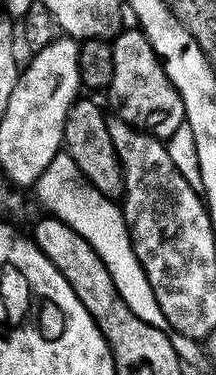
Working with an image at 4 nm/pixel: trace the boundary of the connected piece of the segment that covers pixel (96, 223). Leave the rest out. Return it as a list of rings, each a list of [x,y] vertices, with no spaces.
[[[64,152],[56,154],[47,164],[47,168],[41,173],[41,179],[35,183],[37,198],[46,206],[48,213],[58,218],[63,224],[75,228],[87,244],[103,260],[107,272],[111,272],[111,280],[119,292],[119,296],[147,324],[163,331],[169,330],[167,316],[159,312],[159,304],[155,300],[155,292],[139,264],[139,260],[133,251],[133,245],[129,239],[129,229],[125,223],[125,215],[122,207],[112,198],[105,198],[93,186],[89,185],[81,177],[75,160]]]

